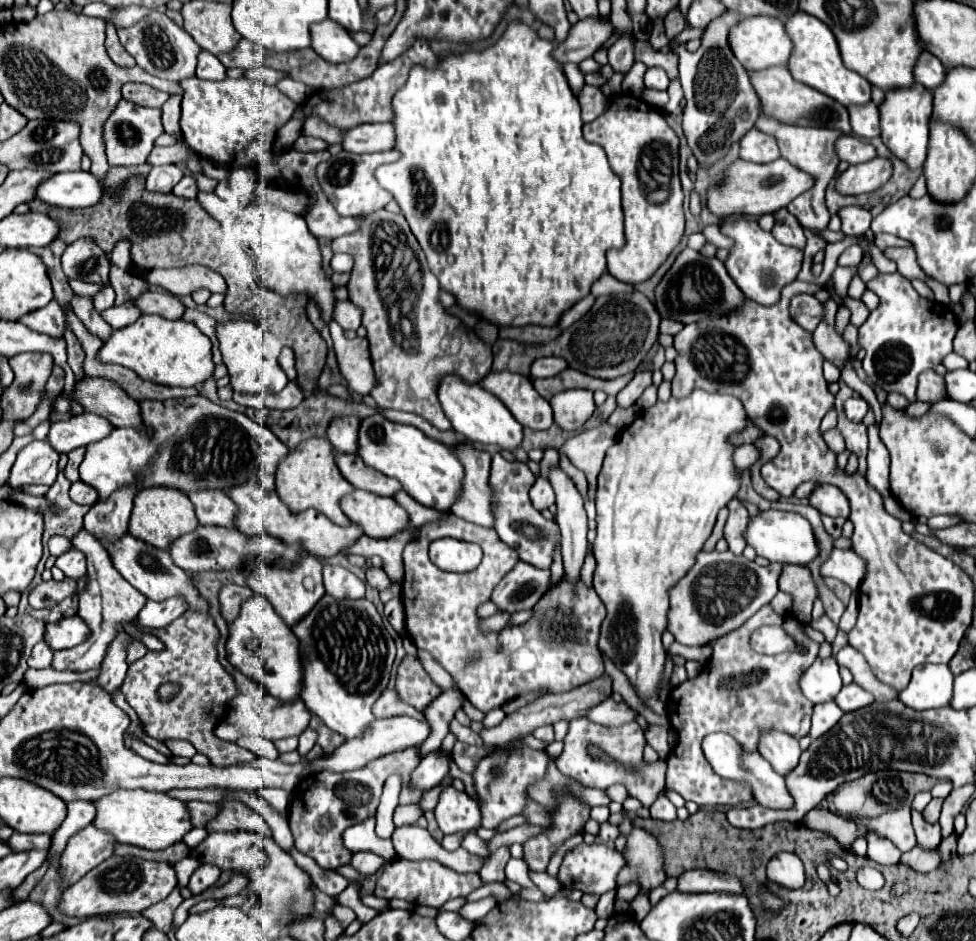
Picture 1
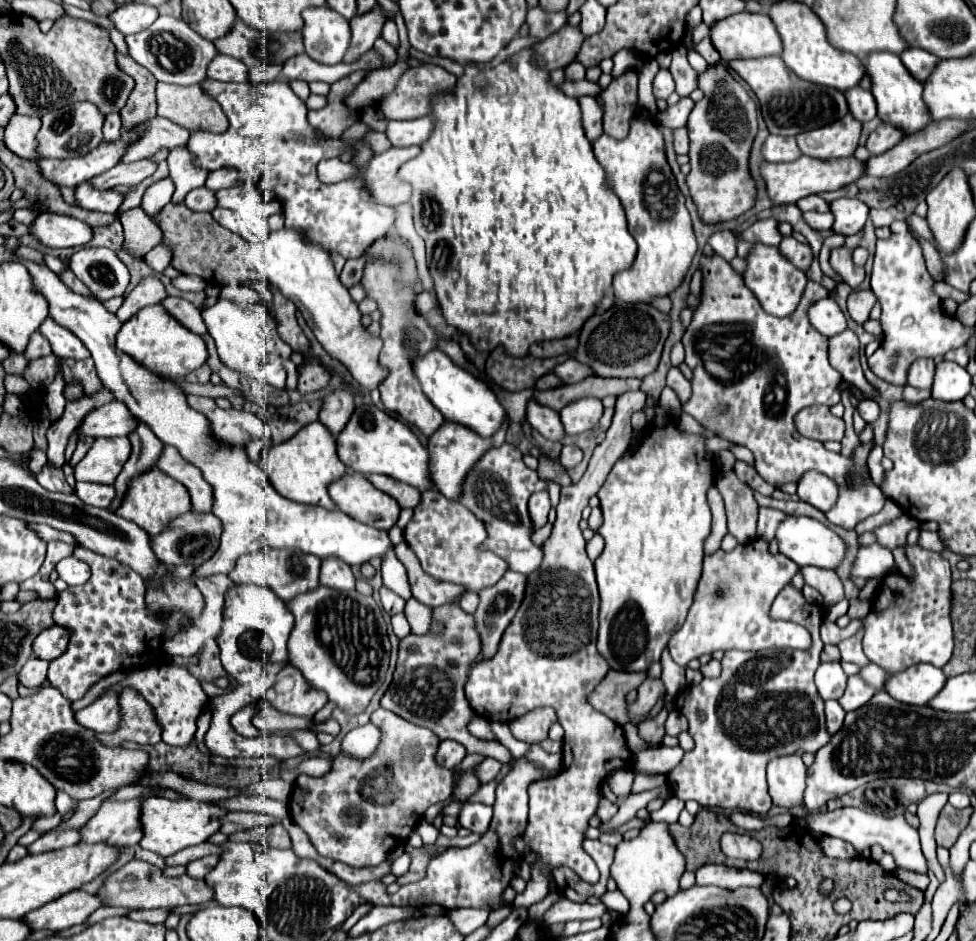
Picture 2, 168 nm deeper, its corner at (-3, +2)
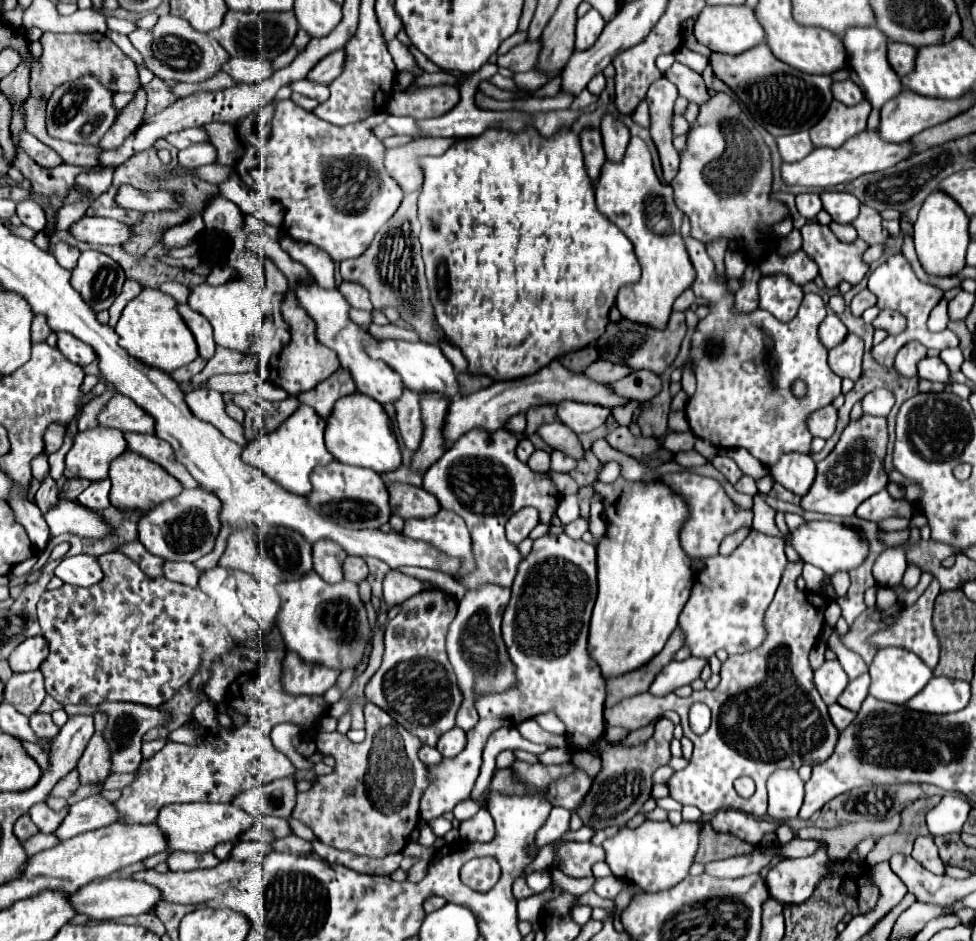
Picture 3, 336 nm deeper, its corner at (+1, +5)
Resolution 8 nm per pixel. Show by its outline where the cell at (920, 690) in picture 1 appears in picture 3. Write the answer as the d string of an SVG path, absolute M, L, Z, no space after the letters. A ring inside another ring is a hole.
M896 647L880 649L876 653L870 665L870 675L872 675L870 695L886 703L900 703L900 705L904 705L914 695L918 695L926 687L926 683L934 677L932 669L928 669L928 665L924 665L924 661L920 661L914 653L908 653L906 649L896 649Z

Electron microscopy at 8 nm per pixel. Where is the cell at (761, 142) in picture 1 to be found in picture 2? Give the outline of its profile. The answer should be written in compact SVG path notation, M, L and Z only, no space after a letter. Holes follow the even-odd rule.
M768 136L762 146L762 154L768 162L790 162L802 156L796 138L788 136Z

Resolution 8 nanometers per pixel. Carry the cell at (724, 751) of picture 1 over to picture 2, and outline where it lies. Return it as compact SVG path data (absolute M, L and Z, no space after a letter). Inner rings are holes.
M804 806L802 810L806 812L806 824L812 832L820 832L826 836L834 836L834 838L842 838L846 842L850 842L854 846L854 850L858 852L858 856L874 846L880 844L884 848L884 852L888 852L894 862L896 868L904 868L910 872L918 872L918 874L928 874L926 868L926 858L920 850L920 838L918 838L918 830L914 830L904 816L880 816L880 814L870 814L864 812L860 808L838 808L834 812L808 812Z

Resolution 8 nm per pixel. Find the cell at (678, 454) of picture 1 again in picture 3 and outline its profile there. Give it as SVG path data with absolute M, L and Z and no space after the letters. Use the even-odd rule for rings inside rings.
M618 477L614 483L596 483L596 493L604 503L606 535L596 545L598 551L598 599L592 611L588 651L602 669L602 677L622 675L648 663L660 653L678 627L678 617L688 603L694 573L692 559L680 545L680 529L690 517L688 501L670 489L664 481L626 481Z

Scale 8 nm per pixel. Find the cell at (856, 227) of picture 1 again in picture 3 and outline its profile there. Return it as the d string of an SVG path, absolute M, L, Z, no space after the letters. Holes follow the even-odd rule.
M826 191L820 195L824 209L832 215L832 219L840 225L852 223L858 213L860 213L860 201L852 197L850 193L840 193L840 191Z

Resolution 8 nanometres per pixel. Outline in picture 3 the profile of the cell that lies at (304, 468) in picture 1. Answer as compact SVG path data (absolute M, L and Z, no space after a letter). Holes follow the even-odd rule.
M300 405L300 409L276 429L276 433L260 435L254 441L250 441L242 451L242 461L248 465L258 467L264 471L272 481L276 481L280 487L288 489L290 493L306 497L306 493L312 491L310 473L318 465L328 465L334 461L334 457L328 453L324 445L324 429L326 421L316 417L316 411L308 405Z

